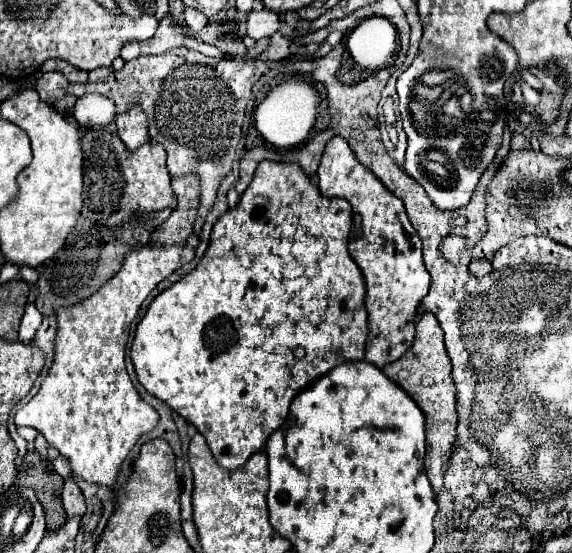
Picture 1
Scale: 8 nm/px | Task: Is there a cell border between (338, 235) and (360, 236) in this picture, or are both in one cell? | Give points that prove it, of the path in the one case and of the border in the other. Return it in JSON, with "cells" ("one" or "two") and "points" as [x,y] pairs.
{"cells":"two","points":[[317,186],[322,196],[344,198],[344,200],[350,203],[353,224],[348,248],[350,256],[360,267],[365,280],[367,316]]}

